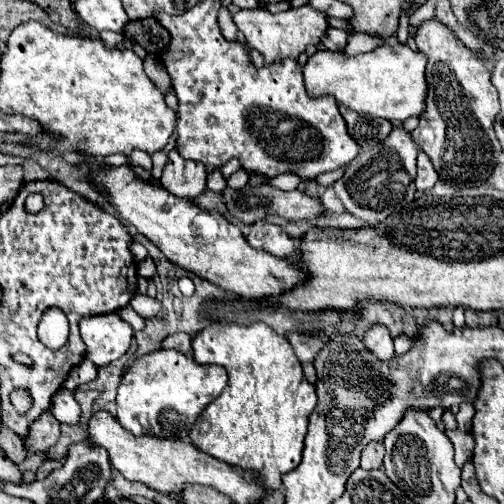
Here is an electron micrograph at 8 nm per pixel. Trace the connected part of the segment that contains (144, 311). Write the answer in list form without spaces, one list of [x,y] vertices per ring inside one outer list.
[[[136,295],[130,301],[132,307],[138,312],[140,316],[144,316],[144,318],[150,318],[150,316],[154,316],[156,312],[158,312],[158,308],[160,308],[160,304],[158,304],[158,300],[154,298],[150,298],[147,295]]]

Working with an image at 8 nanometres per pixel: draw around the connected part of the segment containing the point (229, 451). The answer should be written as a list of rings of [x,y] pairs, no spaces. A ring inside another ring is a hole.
[[[210,326],[192,340],[199,364],[222,364],[228,370],[228,386],[210,402],[190,430],[194,446],[226,464],[256,472],[256,484],[264,490],[282,486],[280,468],[296,468],[302,460],[308,420],[316,406],[314,386],[304,378],[302,366],[288,344],[270,326]]]

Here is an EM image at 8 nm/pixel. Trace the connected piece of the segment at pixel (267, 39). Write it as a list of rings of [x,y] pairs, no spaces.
[[[308,6],[290,8],[290,10],[278,12],[278,14],[270,14],[268,10],[262,10],[262,8],[240,10],[238,14],[234,14],[234,24],[238,26],[238,30],[246,38],[246,42],[264,56],[266,66],[270,66],[278,60],[284,60],[284,58],[296,60],[310,44],[316,46],[320,42],[320,36],[324,36],[326,26],[328,26],[326,18]]]

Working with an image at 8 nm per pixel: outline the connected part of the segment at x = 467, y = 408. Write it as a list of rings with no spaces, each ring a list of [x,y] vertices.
[[[462,402],[455,418],[458,423],[458,429],[461,431],[470,431],[472,418],[475,414],[473,405],[470,402]]]

